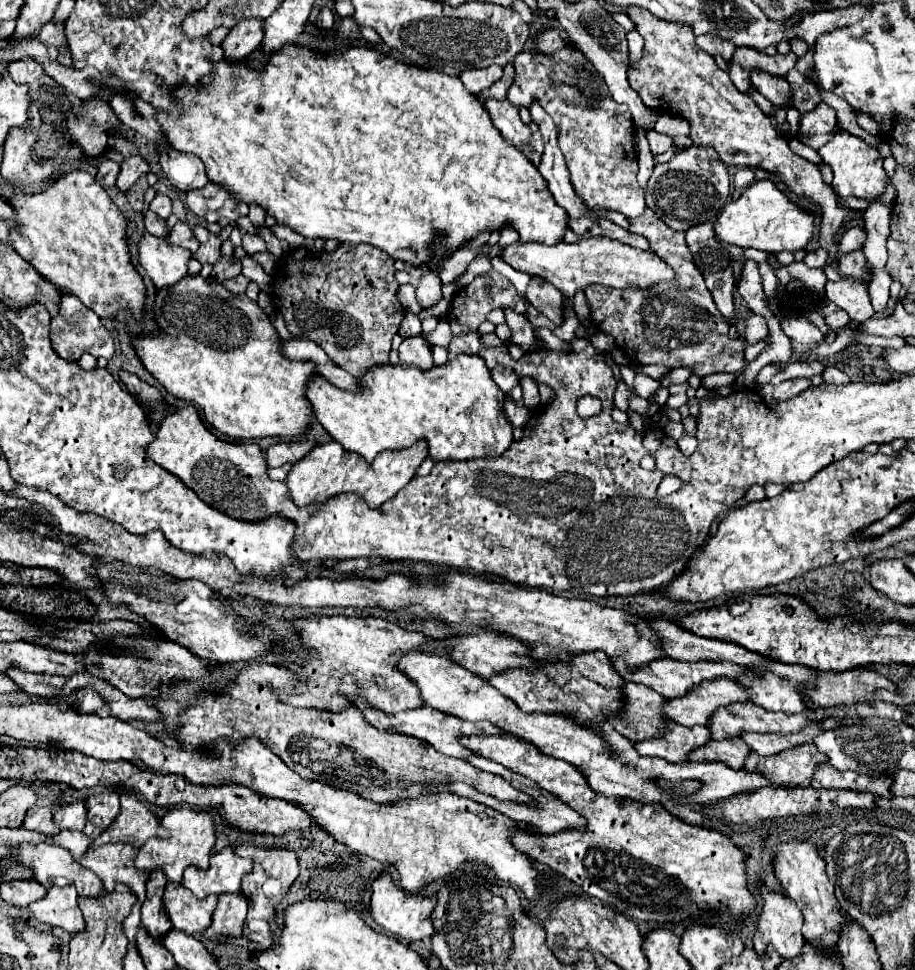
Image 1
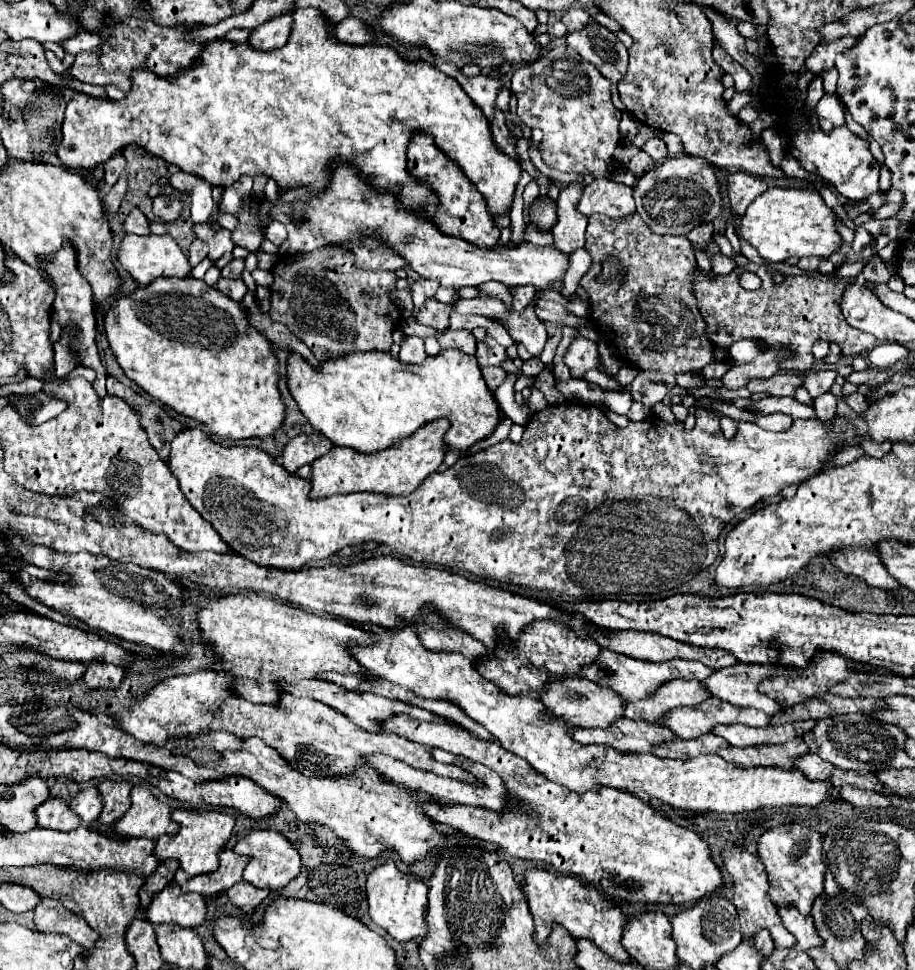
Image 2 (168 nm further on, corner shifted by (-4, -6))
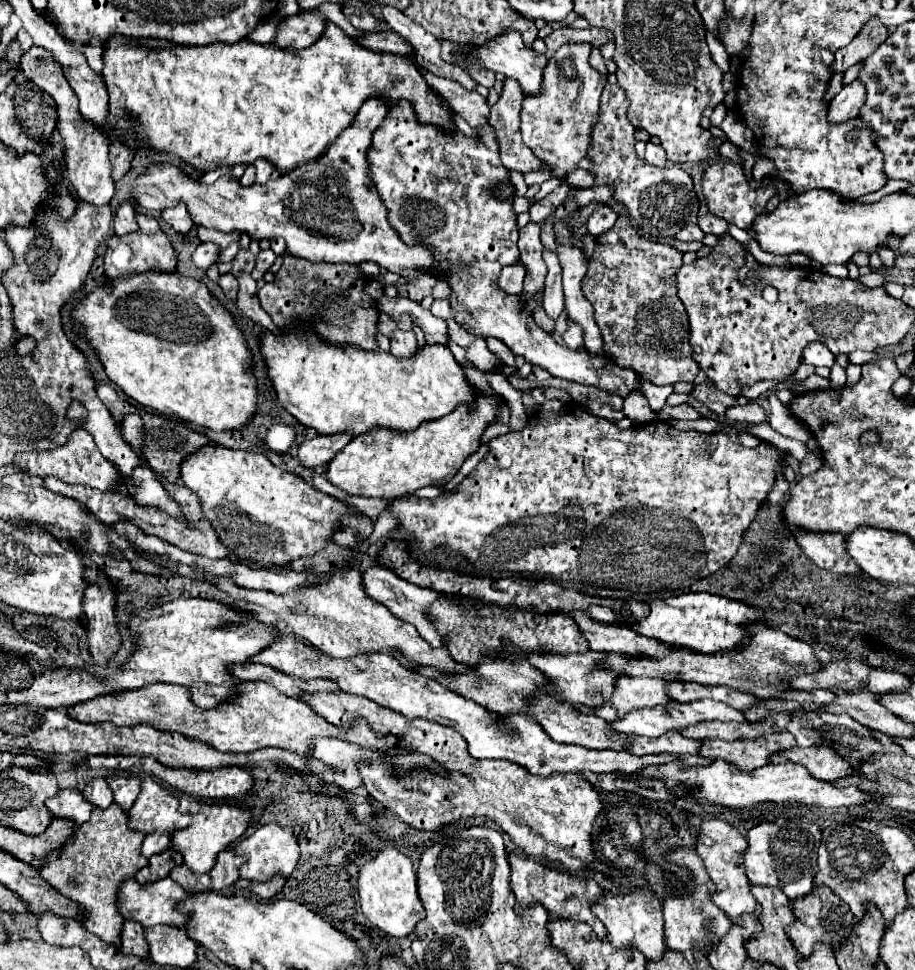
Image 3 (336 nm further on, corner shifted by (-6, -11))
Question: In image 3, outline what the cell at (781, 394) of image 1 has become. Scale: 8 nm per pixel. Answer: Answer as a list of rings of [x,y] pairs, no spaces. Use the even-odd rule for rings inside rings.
[[[749,402],[745,406],[733,406],[727,410],[725,418],[729,422],[747,422],[747,424],[761,424],[765,420],[765,412],[757,402]]]

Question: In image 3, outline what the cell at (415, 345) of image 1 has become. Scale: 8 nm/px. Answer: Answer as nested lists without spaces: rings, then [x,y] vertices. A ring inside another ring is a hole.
[[[395,330],[395,332],[391,332],[389,340],[391,340],[391,354],[393,356],[407,358],[407,356],[411,356],[411,352],[417,350],[417,340],[415,340],[413,330],[405,330],[405,332]]]

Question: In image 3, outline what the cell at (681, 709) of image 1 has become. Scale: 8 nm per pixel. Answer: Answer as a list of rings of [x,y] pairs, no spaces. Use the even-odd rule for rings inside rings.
[[[617,676],[613,696],[599,708],[595,708],[595,716],[613,722],[635,708],[653,708],[657,704],[669,704],[671,700],[663,692],[663,686],[665,682],[657,678]]]

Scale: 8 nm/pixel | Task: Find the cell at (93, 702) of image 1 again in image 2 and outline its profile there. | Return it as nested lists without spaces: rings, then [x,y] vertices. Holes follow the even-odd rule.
[[[91,663],[83,675],[87,689],[117,689],[125,671],[113,663]]]

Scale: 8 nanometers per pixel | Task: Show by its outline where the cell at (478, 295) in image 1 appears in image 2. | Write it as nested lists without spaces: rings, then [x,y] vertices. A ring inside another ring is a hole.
[[[532,285],[527,286],[517,286],[513,288],[513,309],[515,311],[523,311],[531,301],[533,301],[533,297],[535,297],[535,287]]]

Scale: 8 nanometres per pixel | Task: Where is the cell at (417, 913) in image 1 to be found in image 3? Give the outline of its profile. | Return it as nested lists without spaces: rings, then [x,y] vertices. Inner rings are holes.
[[[383,848],[373,860],[365,862],[359,868],[357,892],[365,918],[385,934],[391,934],[395,938],[409,936],[415,930],[415,924],[425,916],[423,904],[417,894],[413,862],[397,848]]]

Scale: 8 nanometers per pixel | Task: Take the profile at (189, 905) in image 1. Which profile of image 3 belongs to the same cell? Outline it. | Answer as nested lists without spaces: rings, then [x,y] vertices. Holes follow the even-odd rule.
[[[133,878],[129,880],[123,880],[123,884],[119,884],[119,914],[125,918],[125,920],[133,920],[133,922],[139,922],[143,928],[149,928],[149,926],[155,926],[155,924],[169,924],[169,926],[185,926],[187,922],[187,916],[183,916],[175,904],[179,900],[183,900],[187,896],[187,892],[175,884],[171,878],[163,878],[163,880],[157,880],[155,884],[139,884],[135,882]]]

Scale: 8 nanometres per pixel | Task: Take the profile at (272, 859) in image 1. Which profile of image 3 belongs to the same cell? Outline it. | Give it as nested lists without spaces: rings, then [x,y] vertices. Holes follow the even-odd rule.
[[[277,822],[257,828],[241,842],[241,848],[247,850],[247,862],[239,868],[239,874],[255,882],[265,882],[275,874],[287,878],[299,860],[295,834]]]

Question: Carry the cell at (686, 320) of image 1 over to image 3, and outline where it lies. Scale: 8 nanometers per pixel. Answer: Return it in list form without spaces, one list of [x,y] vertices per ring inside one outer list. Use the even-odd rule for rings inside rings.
[[[619,216],[615,226],[597,238],[597,246],[595,246],[595,252],[593,256],[589,258],[589,268],[587,268],[587,274],[581,282],[581,290],[583,290],[583,296],[593,304],[595,308],[595,322],[601,330],[601,336],[603,336],[603,352],[605,356],[613,358],[619,366],[623,368],[635,368],[635,372],[639,372],[639,376],[647,378],[649,382],[657,384],[657,386],[665,386],[665,384],[675,384],[675,382],[693,382],[699,374],[699,366],[695,364],[695,360],[691,360],[691,350],[689,346],[685,346],[687,350],[677,350],[677,342],[687,342],[687,312],[683,310],[683,304],[679,302],[677,298],[677,288],[675,288],[675,272],[681,268],[683,260],[681,260],[681,252],[677,252],[673,246],[667,246],[667,244],[661,244],[661,242],[653,242],[653,240],[645,240],[637,234],[637,230],[631,226],[631,220],[627,216]]]

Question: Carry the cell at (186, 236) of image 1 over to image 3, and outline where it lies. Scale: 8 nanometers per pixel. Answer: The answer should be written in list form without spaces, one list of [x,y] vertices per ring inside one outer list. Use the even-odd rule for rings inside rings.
[[[203,242],[203,244],[199,244],[197,250],[193,252],[193,262],[195,262],[195,266],[207,270],[213,262],[217,262],[219,254],[221,254],[219,244],[215,244],[215,242]]]

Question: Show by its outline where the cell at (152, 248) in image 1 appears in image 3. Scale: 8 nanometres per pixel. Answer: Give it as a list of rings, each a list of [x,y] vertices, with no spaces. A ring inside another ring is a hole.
[[[135,230],[125,236],[113,234],[107,240],[107,252],[105,252],[103,264],[105,264],[105,276],[115,278],[115,276],[135,274],[135,272],[143,272],[143,270],[151,270],[151,268],[161,268],[165,272],[169,272],[169,270],[173,272],[177,260],[175,260],[175,250],[165,232],[159,230],[155,234],[145,234],[141,230]]]

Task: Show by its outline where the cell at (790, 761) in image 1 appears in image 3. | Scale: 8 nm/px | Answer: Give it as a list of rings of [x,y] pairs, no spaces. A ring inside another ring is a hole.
[[[787,730],[759,736],[753,740],[735,740],[735,742],[707,738],[707,740],[701,740],[699,756],[721,758],[721,760],[727,760],[747,772],[747,770],[765,766],[769,762],[771,752],[777,752],[781,746],[783,748],[795,746],[795,740]]]

